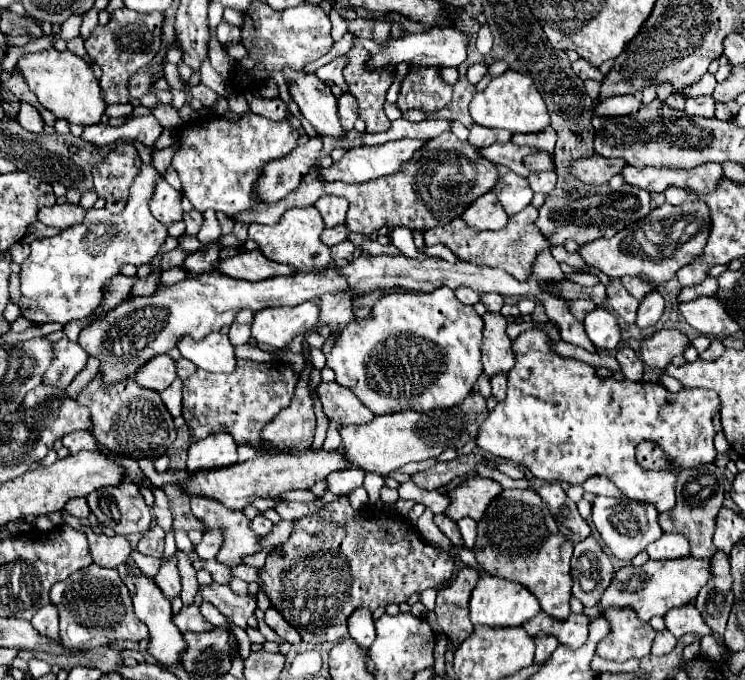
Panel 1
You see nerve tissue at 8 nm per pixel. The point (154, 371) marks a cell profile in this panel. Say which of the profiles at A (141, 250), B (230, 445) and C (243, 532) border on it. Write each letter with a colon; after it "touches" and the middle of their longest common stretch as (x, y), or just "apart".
A: apart
B: apart
C: apart

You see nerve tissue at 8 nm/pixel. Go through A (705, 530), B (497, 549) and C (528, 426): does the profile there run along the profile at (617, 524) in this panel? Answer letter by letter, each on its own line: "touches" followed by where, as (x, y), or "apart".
A: touches (658, 523)
B: apart
C: touches (642, 501)

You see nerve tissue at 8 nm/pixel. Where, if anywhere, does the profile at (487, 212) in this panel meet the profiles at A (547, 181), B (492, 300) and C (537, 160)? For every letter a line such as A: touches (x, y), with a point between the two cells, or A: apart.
A: apart
B: apart
C: apart

